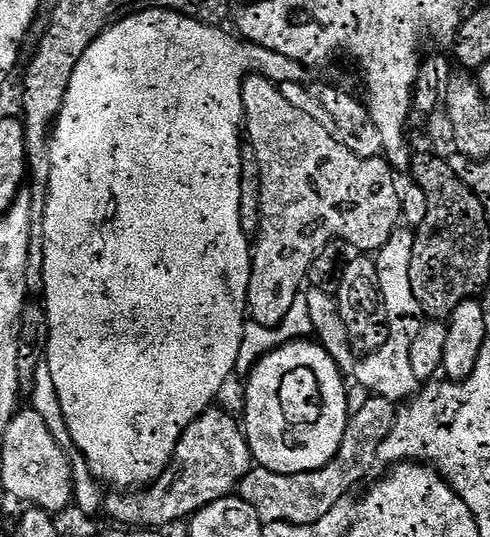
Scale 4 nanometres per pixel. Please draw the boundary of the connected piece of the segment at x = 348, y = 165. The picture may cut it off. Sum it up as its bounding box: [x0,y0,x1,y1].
[242,74,401,328]

